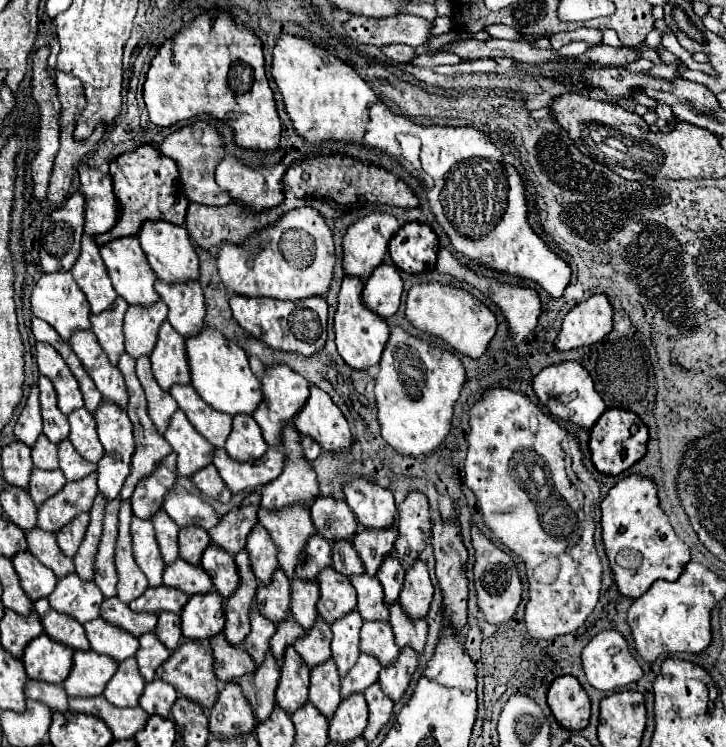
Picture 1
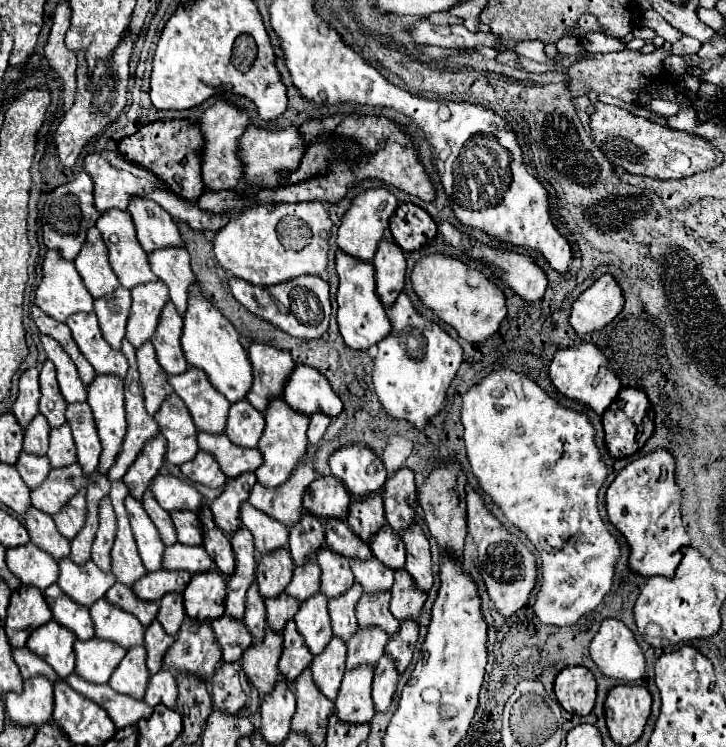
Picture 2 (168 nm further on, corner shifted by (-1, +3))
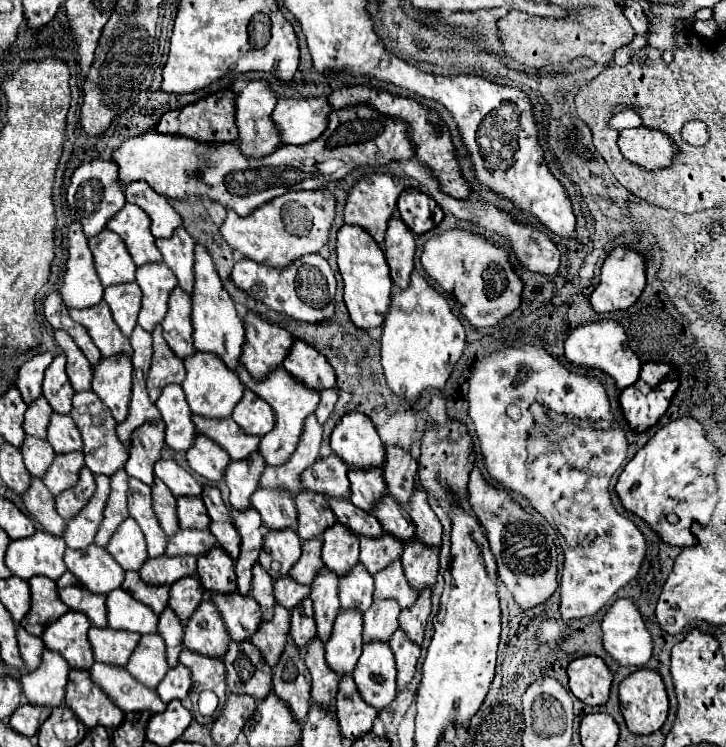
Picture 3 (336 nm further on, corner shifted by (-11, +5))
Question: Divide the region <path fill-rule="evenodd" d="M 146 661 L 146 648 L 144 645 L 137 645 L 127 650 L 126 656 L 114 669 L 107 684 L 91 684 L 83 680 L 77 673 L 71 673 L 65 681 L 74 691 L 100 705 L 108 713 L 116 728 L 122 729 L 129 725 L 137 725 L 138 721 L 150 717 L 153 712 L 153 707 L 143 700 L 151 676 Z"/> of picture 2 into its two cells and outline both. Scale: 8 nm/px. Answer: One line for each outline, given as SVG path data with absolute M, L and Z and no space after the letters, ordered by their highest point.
M144 645L130 648L114 669L107 684L117 693L143 700L151 676L146 661L147 652Z
M71 673L65 681L74 691L100 705L117 729L137 725L138 721L150 717L153 712L153 707L144 700L117 693L108 684L91 684L77 673Z

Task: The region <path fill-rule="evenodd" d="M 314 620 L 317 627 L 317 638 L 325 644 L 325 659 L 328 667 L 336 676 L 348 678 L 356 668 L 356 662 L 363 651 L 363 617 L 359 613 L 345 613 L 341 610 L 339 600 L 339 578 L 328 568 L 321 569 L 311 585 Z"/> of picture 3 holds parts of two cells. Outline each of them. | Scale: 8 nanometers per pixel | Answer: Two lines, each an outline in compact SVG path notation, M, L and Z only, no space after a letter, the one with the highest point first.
M328 568L321 569L311 585L314 620L317 627L317 638L326 644L332 635L334 622L341 611L339 600L339 578Z
M339 611L330 640L325 644L325 659L336 676L348 678L363 651L363 617Z

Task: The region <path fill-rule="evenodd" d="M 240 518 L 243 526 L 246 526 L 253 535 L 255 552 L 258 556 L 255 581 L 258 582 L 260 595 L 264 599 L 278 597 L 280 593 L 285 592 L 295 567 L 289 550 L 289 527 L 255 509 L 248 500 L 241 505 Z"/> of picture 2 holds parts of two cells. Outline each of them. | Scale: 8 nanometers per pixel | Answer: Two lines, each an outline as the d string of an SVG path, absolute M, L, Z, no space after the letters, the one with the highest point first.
M248 500L241 505L240 518L253 535L258 557L279 548L289 548L289 527L255 509Z
M279 548L258 557L255 581L262 598L278 597L290 583L295 563L289 548Z

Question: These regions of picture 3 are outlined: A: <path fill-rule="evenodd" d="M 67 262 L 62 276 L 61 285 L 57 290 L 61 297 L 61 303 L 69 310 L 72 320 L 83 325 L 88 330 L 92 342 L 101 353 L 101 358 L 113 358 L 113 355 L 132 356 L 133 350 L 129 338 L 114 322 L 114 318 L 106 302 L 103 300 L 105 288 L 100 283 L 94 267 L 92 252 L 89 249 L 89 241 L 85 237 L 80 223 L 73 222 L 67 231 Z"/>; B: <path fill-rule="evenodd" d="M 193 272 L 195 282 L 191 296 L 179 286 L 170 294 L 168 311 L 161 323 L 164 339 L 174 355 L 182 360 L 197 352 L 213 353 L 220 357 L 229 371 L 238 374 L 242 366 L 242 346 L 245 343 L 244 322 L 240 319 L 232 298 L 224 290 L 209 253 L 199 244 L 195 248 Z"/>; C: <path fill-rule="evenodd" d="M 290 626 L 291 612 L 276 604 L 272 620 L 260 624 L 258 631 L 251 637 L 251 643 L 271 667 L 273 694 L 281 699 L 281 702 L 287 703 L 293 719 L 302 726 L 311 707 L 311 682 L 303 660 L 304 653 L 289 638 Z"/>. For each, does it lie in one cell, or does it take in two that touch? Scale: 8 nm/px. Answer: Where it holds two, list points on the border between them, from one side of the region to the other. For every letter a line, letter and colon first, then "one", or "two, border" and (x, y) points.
A: two, border (102, 300), (92, 306), (69, 310)
B: two, border (191, 296), (190, 321), (192, 343), (197, 351)
C: two, border (289, 638), (285, 642), (279, 659), (272, 668)

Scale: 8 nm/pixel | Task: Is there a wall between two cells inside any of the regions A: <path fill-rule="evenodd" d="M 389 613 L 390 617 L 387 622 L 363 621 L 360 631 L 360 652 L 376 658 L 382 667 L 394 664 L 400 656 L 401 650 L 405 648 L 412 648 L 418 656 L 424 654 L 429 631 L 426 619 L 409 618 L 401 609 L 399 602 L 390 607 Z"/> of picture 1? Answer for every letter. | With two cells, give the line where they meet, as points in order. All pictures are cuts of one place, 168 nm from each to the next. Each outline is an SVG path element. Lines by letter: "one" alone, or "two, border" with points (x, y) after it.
A: two, border (388, 621), (394, 643), (400, 651)

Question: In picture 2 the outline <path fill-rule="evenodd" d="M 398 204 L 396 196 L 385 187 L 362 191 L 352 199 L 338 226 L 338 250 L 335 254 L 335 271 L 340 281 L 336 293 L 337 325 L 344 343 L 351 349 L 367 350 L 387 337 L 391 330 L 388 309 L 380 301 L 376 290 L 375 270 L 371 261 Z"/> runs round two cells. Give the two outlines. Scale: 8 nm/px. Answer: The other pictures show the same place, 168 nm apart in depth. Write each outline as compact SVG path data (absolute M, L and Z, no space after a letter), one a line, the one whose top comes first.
M385 187L368 189L356 195L338 226L338 248L351 257L371 262L376 254L378 243L384 235L384 230L389 227L389 219L398 208L398 204L396 196Z
M340 248L335 254L335 271L340 281L336 298L338 304L337 322L343 341L351 349L367 350L377 345L391 330L390 320L376 290L375 270L372 262L362 261L342 252Z

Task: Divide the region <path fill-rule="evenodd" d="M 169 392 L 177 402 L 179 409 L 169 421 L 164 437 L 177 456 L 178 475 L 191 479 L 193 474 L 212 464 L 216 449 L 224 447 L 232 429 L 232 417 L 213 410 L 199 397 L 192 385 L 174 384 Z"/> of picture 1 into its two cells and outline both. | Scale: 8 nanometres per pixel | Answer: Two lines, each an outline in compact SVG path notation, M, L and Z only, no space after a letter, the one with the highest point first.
M174 384L169 392L195 430L216 449L224 447L232 429L232 417L213 410L192 385Z
M181 409L173 414L164 437L177 456L179 476L191 479L193 474L212 464L215 446L195 430Z

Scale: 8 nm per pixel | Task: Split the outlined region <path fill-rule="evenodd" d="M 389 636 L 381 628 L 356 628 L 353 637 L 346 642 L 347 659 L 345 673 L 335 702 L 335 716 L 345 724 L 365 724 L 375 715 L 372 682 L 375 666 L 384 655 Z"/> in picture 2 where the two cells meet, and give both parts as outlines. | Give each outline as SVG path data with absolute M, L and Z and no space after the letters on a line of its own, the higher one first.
M356 628L353 637L346 642L345 668L355 669L362 664L375 667L384 655L389 636L381 628Z
M362 664L355 669L345 668L335 702L335 716L345 724L365 724L375 715L372 682L375 668Z

